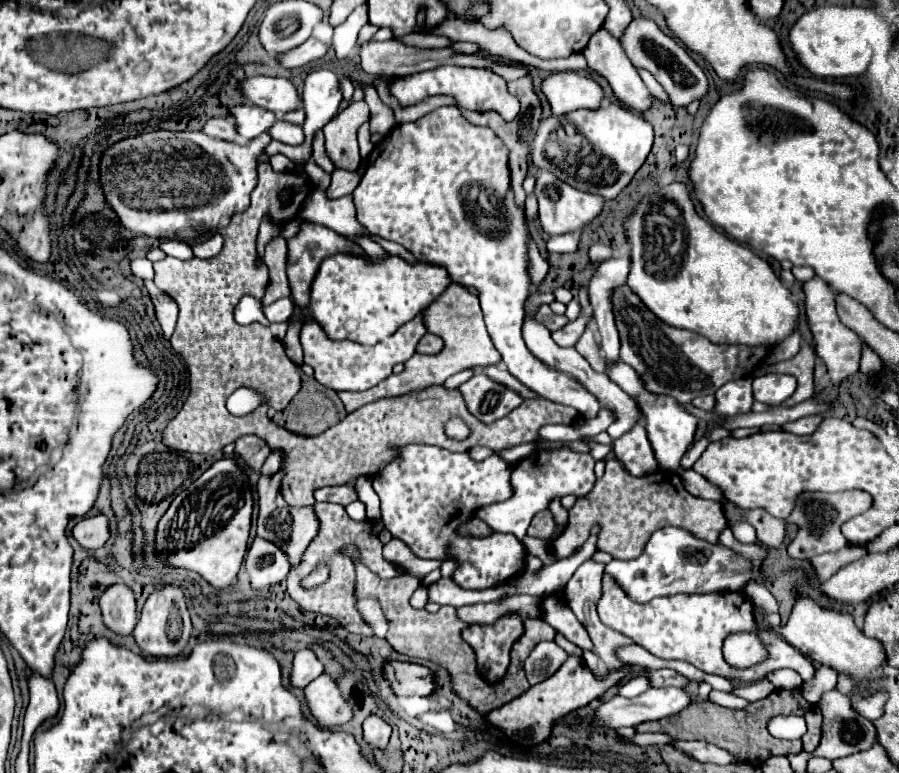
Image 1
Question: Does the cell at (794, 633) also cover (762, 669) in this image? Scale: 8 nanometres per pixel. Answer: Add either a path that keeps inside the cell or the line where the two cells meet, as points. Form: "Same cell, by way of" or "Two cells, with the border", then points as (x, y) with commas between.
Two cells, with the border (778, 633), (786, 642), (789, 642), (804, 656), (807, 656), (814, 664)

